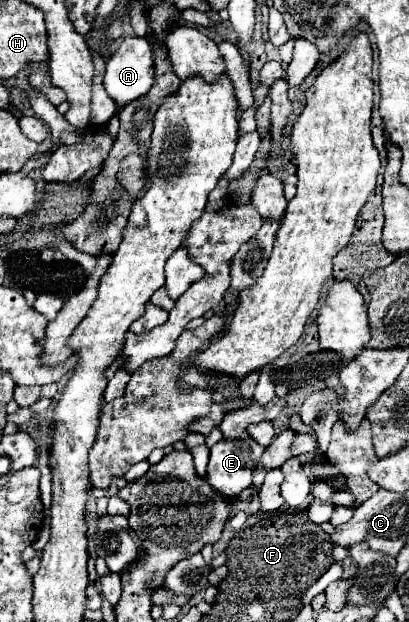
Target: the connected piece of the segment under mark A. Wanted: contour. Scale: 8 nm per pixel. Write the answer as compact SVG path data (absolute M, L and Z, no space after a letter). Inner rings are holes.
M126 36L120 44L120 48L112 54L112 58L106 64L106 76L104 76L104 86L108 96L124 106L140 96L144 96L154 84L154 50L152 44L146 38L140 36Z

